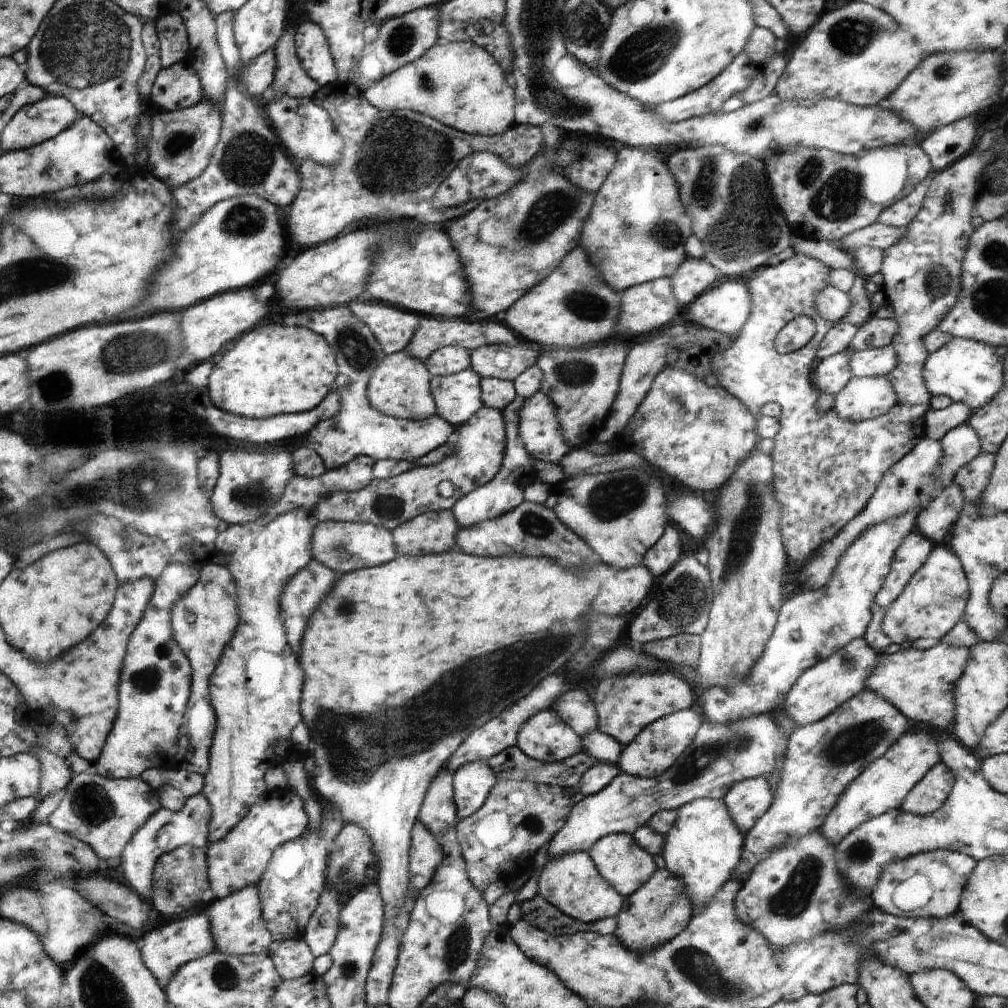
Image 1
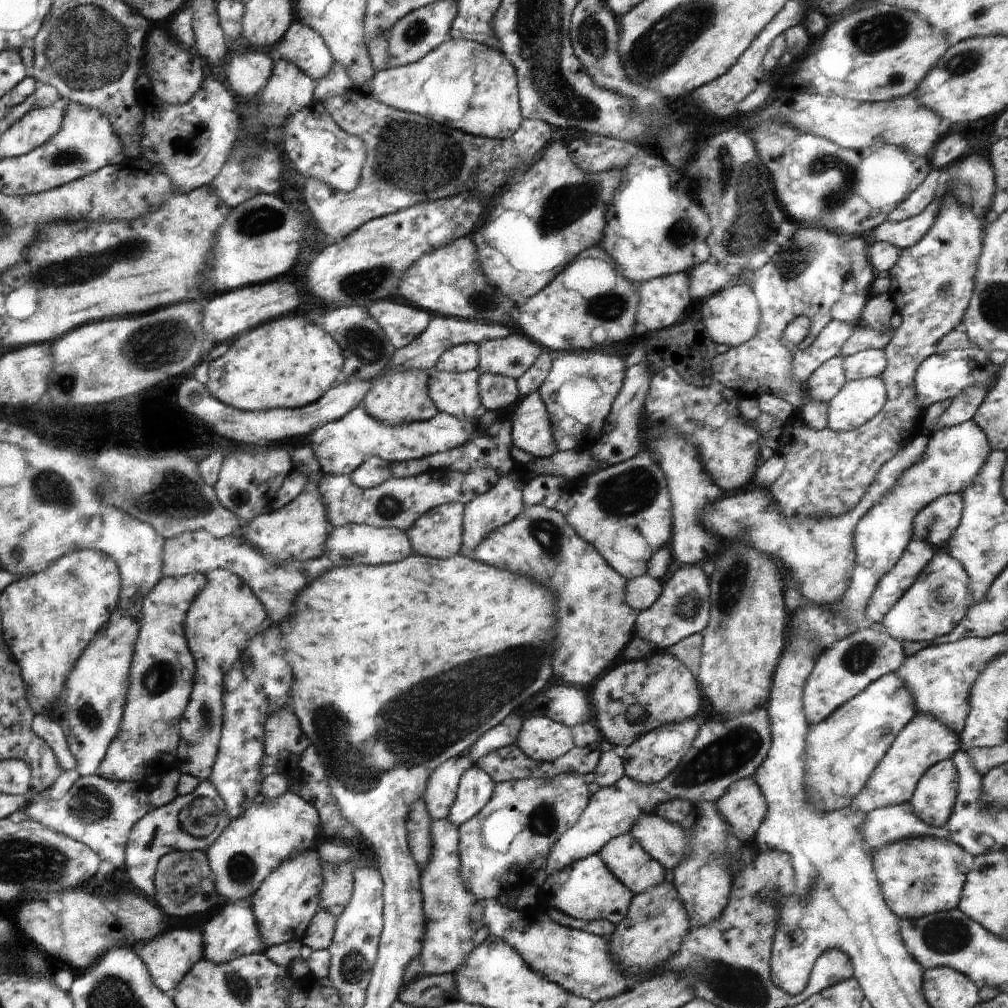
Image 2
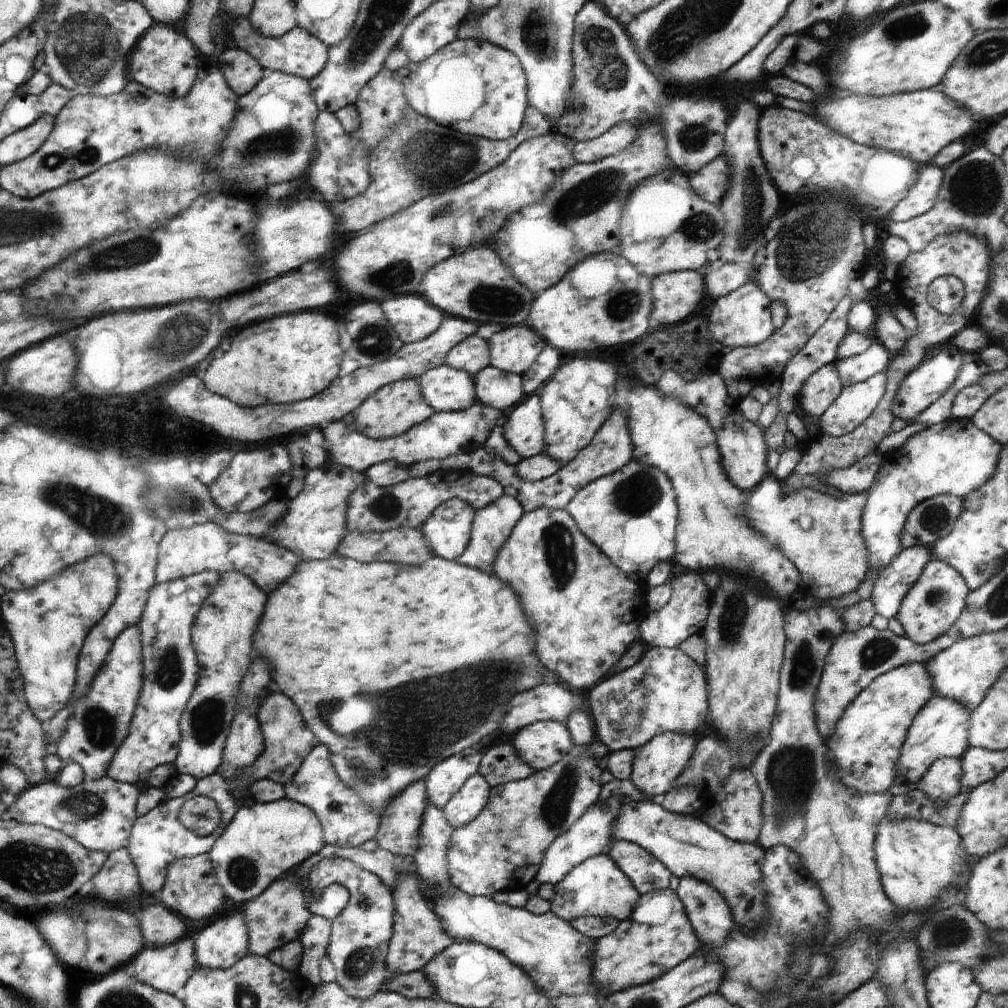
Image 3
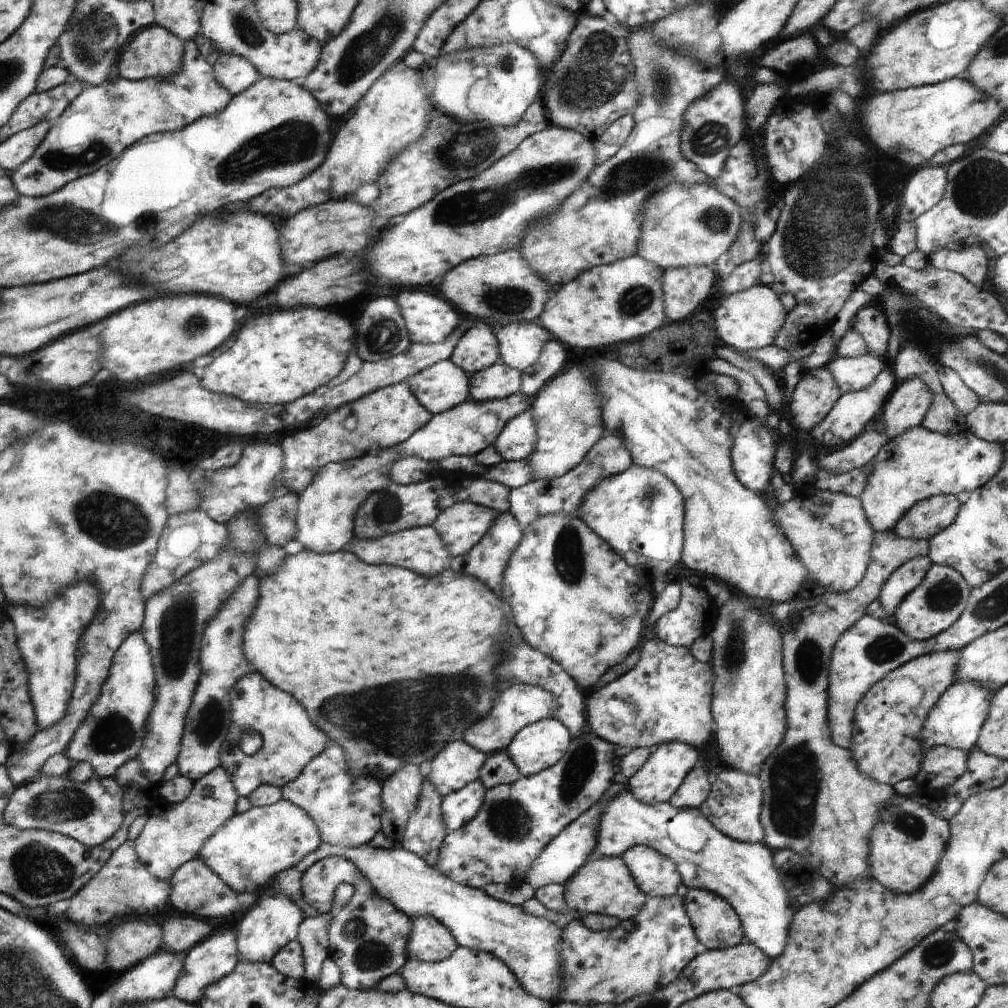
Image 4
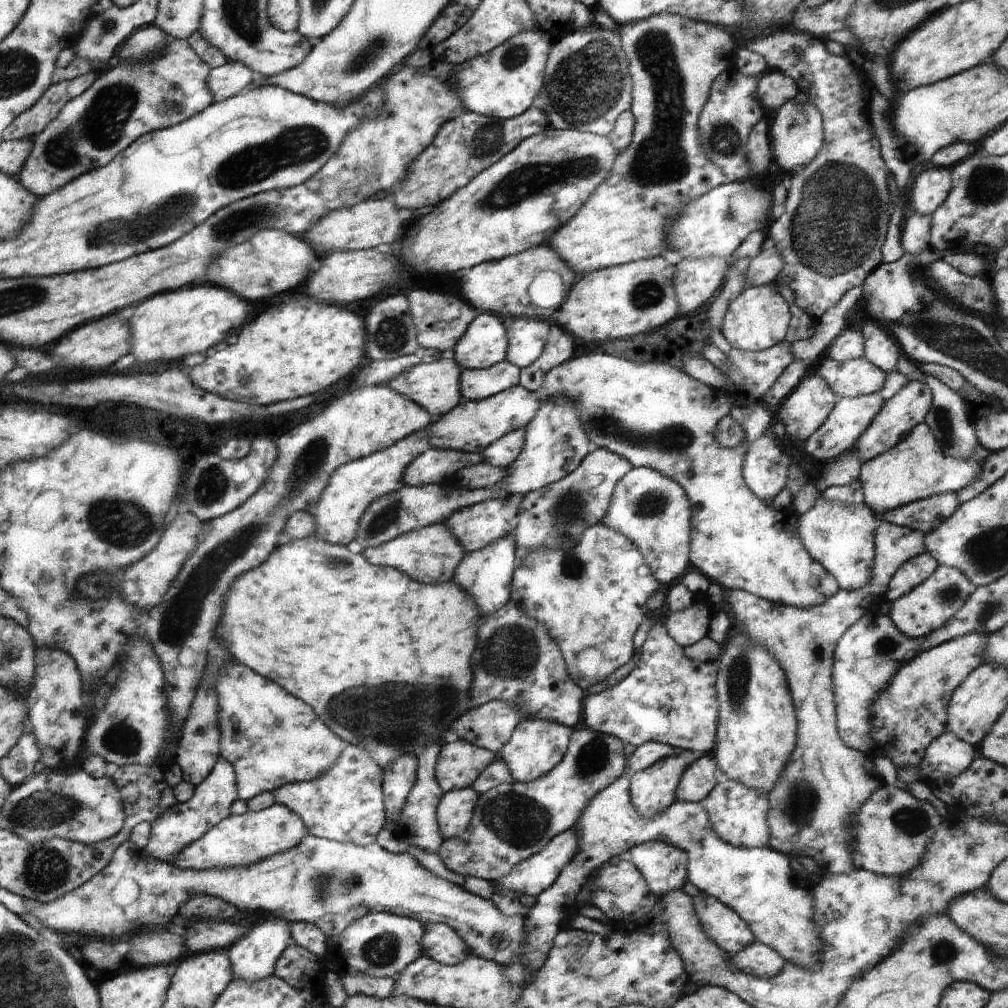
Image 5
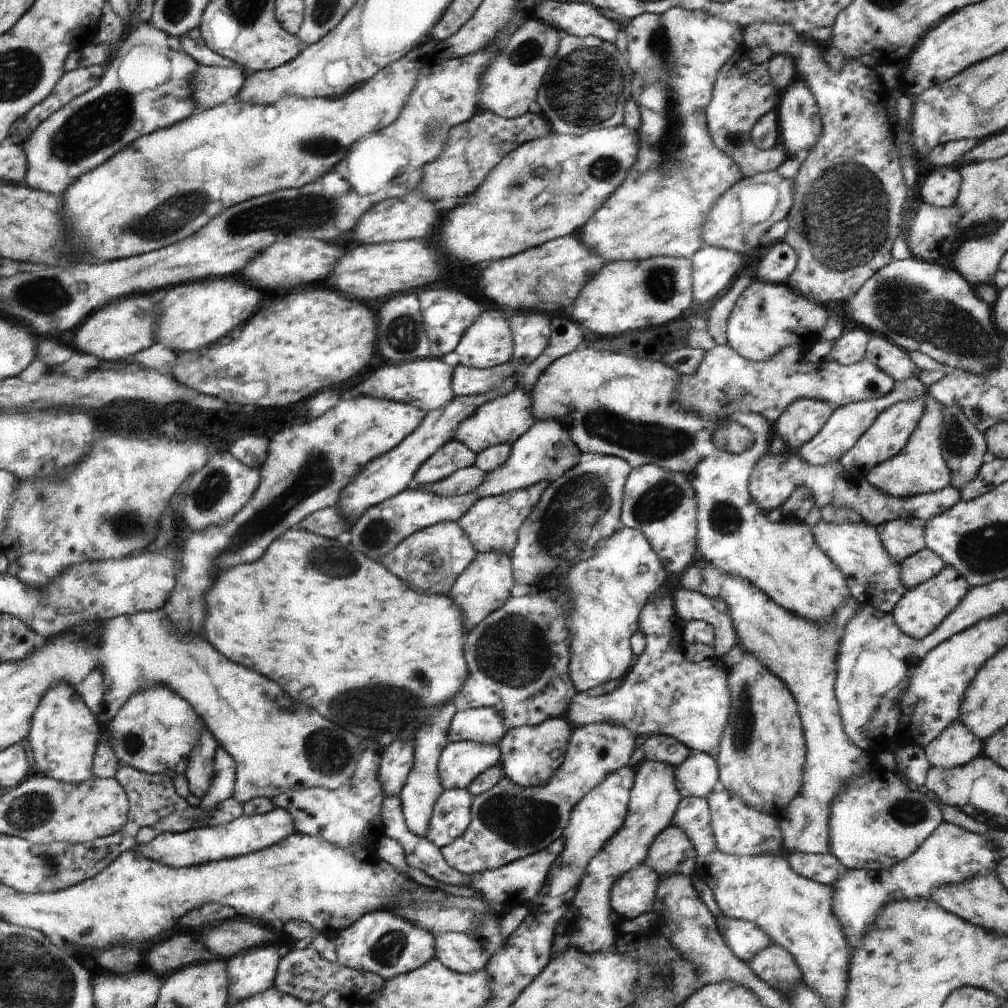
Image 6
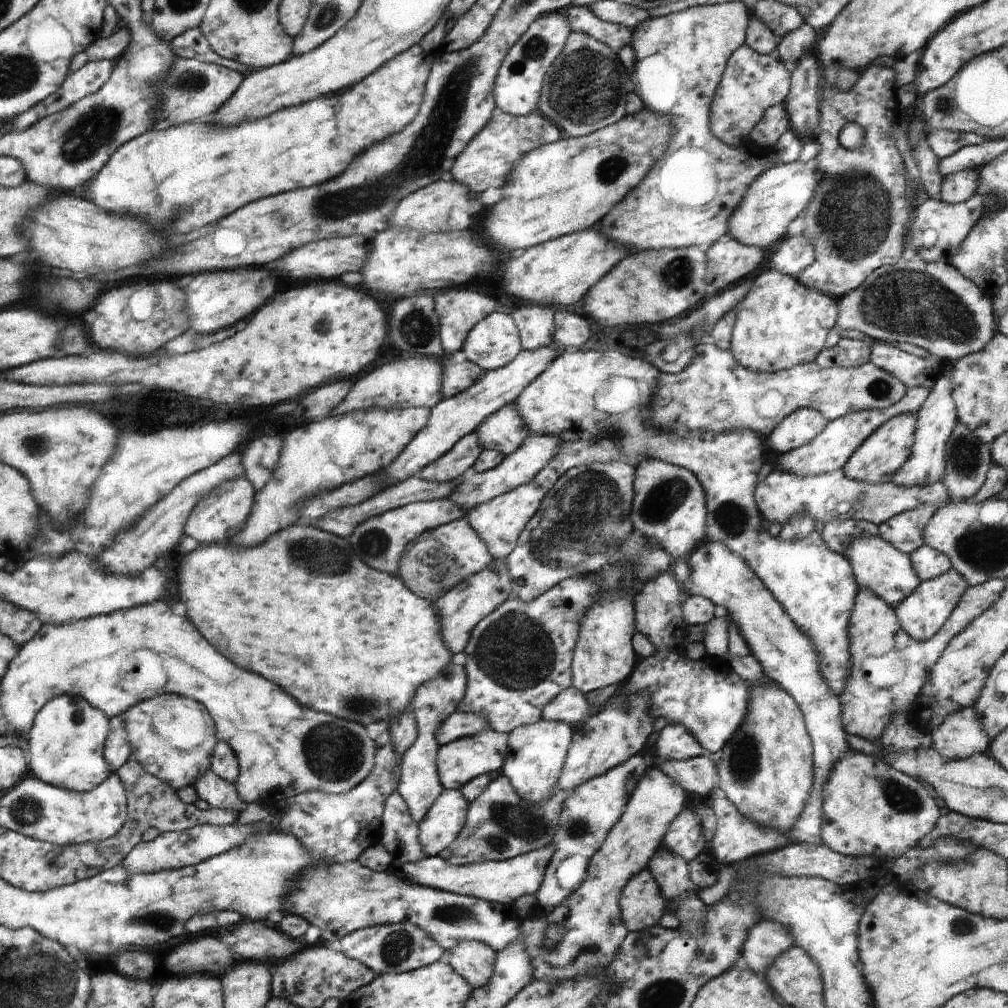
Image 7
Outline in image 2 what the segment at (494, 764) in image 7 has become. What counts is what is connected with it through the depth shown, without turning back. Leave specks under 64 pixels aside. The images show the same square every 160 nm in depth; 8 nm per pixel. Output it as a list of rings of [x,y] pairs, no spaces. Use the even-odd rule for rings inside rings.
[[[463,754],[461,757],[446,761],[434,770],[422,798],[433,820],[449,818],[457,799],[461,778],[473,765],[474,762],[468,755]]]

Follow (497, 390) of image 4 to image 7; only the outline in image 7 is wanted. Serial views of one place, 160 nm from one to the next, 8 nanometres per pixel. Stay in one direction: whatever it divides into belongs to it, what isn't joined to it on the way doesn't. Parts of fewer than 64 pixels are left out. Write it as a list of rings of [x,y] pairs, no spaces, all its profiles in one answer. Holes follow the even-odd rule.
[[[446,359],[442,362],[444,380],[442,382],[442,398],[454,397],[464,393],[479,378],[484,376],[485,370],[470,361],[454,362]]]

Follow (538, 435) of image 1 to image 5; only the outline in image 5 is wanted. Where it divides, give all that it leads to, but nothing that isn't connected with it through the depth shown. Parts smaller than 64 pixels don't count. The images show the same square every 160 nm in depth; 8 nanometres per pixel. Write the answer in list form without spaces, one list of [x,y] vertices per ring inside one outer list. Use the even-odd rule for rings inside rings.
[[[526,428],[504,434],[498,438],[497,442],[483,451],[485,463],[499,468],[507,468],[518,458],[518,454],[521,454],[524,440],[526,440]]]

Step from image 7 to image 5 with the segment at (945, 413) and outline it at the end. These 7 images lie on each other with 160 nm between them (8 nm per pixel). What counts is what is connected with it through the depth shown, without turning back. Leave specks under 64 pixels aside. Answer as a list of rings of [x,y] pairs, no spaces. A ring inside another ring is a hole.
[[[923,421],[902,438],[894,448],[878,454],[876,458],[861,465],[858,479],[862,484],[863,504],[869,507],[876,517],[879,517],[880,514],[886,514],[888,510],[906,506],[911,502],[936,495],[957,493],[978,476],[978,472],[984,466],[984,460],[990,453],[979,445],[974,456],[970,458],[944,454],[938,447],[928,424]]]

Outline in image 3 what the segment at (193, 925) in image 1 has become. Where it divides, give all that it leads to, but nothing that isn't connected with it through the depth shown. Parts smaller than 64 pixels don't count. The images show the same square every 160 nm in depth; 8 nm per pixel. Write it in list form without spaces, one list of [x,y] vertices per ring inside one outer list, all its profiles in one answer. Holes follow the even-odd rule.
[[[193,934],[184,936],[176,942],[170,942],[168,945],[145,946],[141,953],[125,966],[130,970],[129,974],[140,979],[141,982],[152,986],[155,990],[175,996],[179,995],[186,982],[193,977],[197,967],[197,944]]]

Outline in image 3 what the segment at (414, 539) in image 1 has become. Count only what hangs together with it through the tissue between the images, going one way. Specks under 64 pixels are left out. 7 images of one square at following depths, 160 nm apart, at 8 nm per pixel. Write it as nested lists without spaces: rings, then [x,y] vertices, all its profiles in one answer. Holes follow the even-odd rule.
[[[461,499],[443,504],[425,522],[421,531],[428,540],[432,556],[456,561],[472,540],[475,509]]]

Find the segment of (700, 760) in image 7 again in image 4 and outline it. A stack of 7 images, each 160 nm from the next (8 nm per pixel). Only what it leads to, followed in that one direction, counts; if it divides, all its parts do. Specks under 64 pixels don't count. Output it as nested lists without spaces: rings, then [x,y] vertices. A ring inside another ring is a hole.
[[[702,765],[692,769],[670,797],[669,803],[680,808],[699,808],[709,797],[712,778],[708,777]]]

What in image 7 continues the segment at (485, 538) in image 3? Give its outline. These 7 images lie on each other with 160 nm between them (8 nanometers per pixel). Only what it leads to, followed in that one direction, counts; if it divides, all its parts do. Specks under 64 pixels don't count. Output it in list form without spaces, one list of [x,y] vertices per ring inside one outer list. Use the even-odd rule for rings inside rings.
[[[493,560],[484,570],[466,578],[460,585],[456,585],[448,593],[438,597],[434,606],[440,614],[442,622],[442,636],[445,645],[452,652],[452,656],[462,652],[472,639],[474,627],[482,617],[498,608],[510,596],[512,579],[504,560]]]

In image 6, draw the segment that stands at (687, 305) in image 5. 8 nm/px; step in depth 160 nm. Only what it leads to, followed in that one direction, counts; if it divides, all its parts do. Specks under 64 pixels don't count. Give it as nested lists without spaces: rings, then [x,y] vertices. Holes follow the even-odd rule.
[[[706,245],[691,258],[691,292],[694,306],[704,304],[731,286],[744,270],[746,257],[724,247]]]

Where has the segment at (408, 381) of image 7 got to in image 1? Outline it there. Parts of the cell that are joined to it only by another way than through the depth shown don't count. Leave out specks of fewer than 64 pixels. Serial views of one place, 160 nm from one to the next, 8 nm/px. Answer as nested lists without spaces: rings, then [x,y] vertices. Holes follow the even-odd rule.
[[[472,368],[445,377],[432,376],[437,415],[455,428],[468,422],[483,405],[480,379],[481,376]]]

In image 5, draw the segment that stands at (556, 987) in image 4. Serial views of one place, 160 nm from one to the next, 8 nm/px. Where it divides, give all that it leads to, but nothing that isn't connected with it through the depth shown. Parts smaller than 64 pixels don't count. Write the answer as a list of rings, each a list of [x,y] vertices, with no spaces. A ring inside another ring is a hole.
[[[312,835],[306,837],[296,849],[289,850],[288,853],[278,854],[276,857],[272,858],[267,857],[265,861],[260,861],[257,865],[238,866],[237,869],[230,870],[182,870],[180,867],[176,867],[173,864],[171,865],[168,862],[162,862],[162,860],[158,860],[158,858],[152,858],[144,847],[137,846],[134,842],[122,842],[122,844],[118,846],[118,854],[114,856],[114,862],[110,862],[110,866],[106,866],[106,870],[102,870],[102,874],[98,874],[98,878],[94,878],[94,882],[86,882],[85,885],[80,886],[78,890],[74,890],[74,894],[66,894],[66,898],[58,898],[58,902],[46,902],[46,904],[32,902],[32,900],[24,900],[24,902],[26,902],[26,908],[30,910],[30,914],[34,914],[34,916],[36,916],[36,918],[38,918],[38,920],[46,926],[47,930],[48,928],[52,928],[52,930],[71,932],[72,935],[98,936],[97,938],[101,939],[100,936],[122,936],[122,934],[126,934],[126,932],[130,932],[130,930],[134,930],[134,928],[138,928],[138,926],[158,926],[158,928],[160,928],[160,924],[168,924],[168,922],[170,922],[170,920],[178,914],[178,908],[185,905],[191,897],[194,897],[194,894],[210,894],[210,896],[218,896],[219,898],[226,900],[226,902],[234,904],[237,910],[252,910],[252,912],[258,911],[264,916],[278,916],[278,918],[284,918],[289,924],[298,923],[299,921],[311,923],[318,926],[327,938],[338,936],[338,934],[340,934],[346,926],[350,926],[354,920],[366,917],[366,914],[374,912],[374,910],[377,912],[390,912],[390,914],[417,919],[425,926],[432,923],[443,923],[452,927],[453,930],[465,940],[469,946],[470,954],[482,959],[492,960],[503,967],[512,966],[512,962],[520,956],[520,946],[522,946],[522,940],[526,938],[526,920],[524,917],[522,918],[518,915],[508,916],[503,914],[497,908],[496,904],[494,904],[492,899],[484,899],[480,896],[471,894],[469,891],[466,891],[464,887],[448,882],[448,880],[445,880],[444,878],[440,878],[440,876],[433,874],[433,872],[428,868],[422,866],[422,864],[409,853],[403,853],[400,855],[391,854],[388,850],[378,846],[376,842],[374,842],[373,845],[361,846],[352,843],[330,841],[328,839],[314,837]]]

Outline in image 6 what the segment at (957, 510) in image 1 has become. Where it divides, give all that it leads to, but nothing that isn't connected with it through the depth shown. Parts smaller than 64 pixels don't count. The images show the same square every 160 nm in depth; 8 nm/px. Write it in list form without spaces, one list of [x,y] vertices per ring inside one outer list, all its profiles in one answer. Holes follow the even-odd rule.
[[[770,448],[769,452],[762,456],[754,467],[750,475],[748,492],[753,501],[768,513],[774,508],[780,508],[798,487],[806,487],[810,490],[813,505],[821,510],[828,505],[838,505],[858,513],[864,522],[873,524],[875,527],[896,519],[907,518],[916,518],[927,523],[931,518],[952,508],[961,500],[959,490],[951,484],[933,493],[924,493],[913,497],[895,497],[872,486],[866,478],[858,479],[850,476],[841,461],[829,465],[811,465],[797,454],[789,454],[788,452],[771,454]]]

